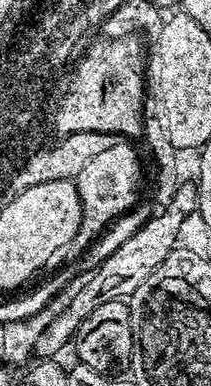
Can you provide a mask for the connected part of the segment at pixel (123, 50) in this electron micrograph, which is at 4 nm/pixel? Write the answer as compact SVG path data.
M137 34L112 37L98 37L98 40L77 60L73 67L78 70L74 75L74 87L70 87L70 95L66 95L66 103L62 103L62 111L58 111L58 127L69 135L97 137L102 134L118 134L123 140L134 141L143 134L142 103L148 99L148 51L142 48L141 38Z

